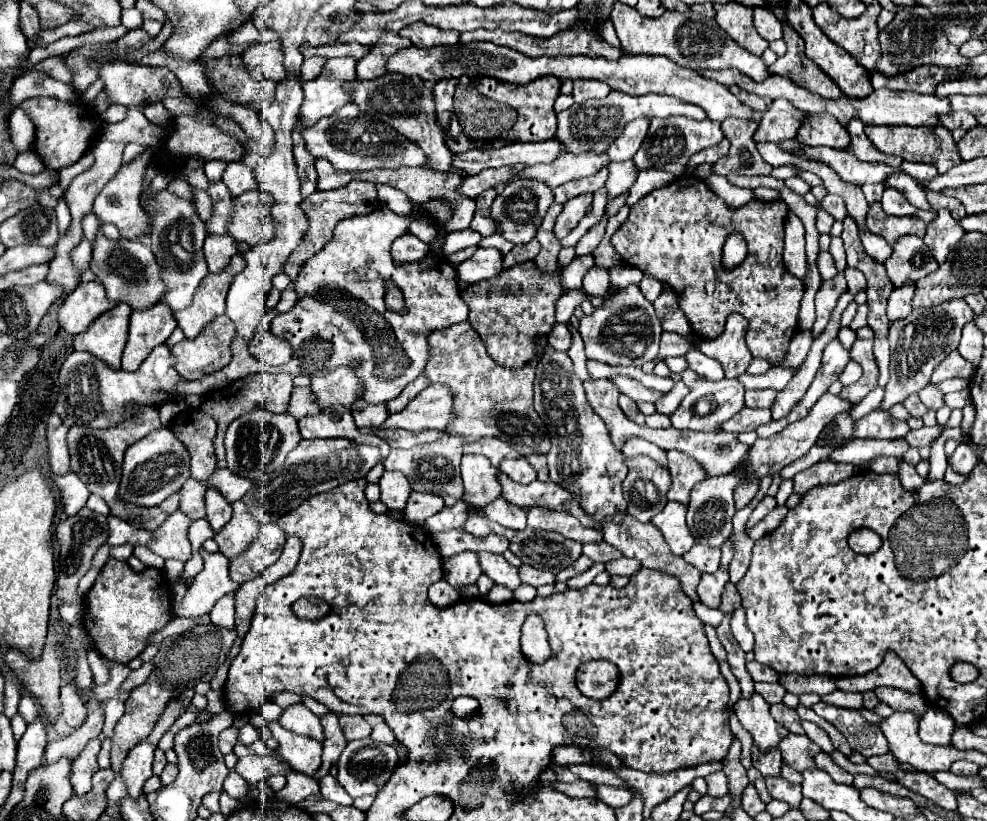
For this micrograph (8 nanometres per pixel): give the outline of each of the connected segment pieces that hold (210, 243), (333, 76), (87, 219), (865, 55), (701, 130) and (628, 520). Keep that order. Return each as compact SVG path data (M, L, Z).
M208 236L204 242L204 256L210 272L220 272L234 254L246 252L244 244L236 242L232 236Z
M332 58L324 64L318 78L304 82L300 114L306 126L316 124L320 118L330 116L340 106L352 102L352 92L344 88L344 84L352 80L356 80L356 58Z
M94 214L84 216L84 220L82 220L82 228L84 228L84 236L88 236L88 240L94 240L94 238L96 238L98 226L100 226L100 222L96 220Z
M818 4L812 8L812 18L816 26L840 48L858 60L866 70L876 70L880 58L878 28L876 18L880 14L880 4L868 6L866 12L858 18L844 18L838 12L830 10L828 4Z
M670 116L670 118L652 118L650 120L650 130L646 140L642 142L640 150L636 152L636 156L632 158L638 170L646 170L646 168L654 168L654 170L664 170L670 172L672 176L680 176L684 174L684 168L690 160L692 154L716 146L720 140L724 138L720 122L714 120L692 120L686 116Z
M624 516L620 524L614 524L614 520L604 520L604 526L602 526L602 534L604 534L604 540L608 544L612 544L614 548L622 550L624 556L630 556L630 558L636 558L640 560L640 564L644 568L652 568L652 570L664 570L668 574L674 574L680 578L682 582L682 590L692 598L692 600L698 600L698 594L696 594L696 586L700 582L700 570L698 568L692 568L692 564L686 564L686 560L682 556L674 556L662 536L662 532L652 524L652 522L638 522L636 518L632 516Z

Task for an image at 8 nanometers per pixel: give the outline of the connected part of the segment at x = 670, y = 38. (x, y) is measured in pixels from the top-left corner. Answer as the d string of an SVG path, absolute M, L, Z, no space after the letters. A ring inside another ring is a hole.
M616 2L612 8L612 24L616 28L616 34L622 44L624 54L662 54L676 62L682 68L690 70L724 70L724 68L736 68L754 82L762 82L768 78L766 64L762 58L750 54L748 50L740 48L718 24L714 18L700 16L696 12L672 12L666 10L660 18L652 20L648 16L640 16L636 8L628 4Z

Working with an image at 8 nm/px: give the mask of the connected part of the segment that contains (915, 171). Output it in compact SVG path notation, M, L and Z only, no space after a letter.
M902 162L902 172L904 174L908 174L908 176L912 176L922 188L924 188L924 182L926 180L932 180L938 172L936 172L936 168L934 166L930 166L930 164L916 164L916 162Z

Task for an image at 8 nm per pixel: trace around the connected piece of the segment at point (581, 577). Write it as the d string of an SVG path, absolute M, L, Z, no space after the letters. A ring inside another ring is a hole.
M594 564L594 566L592 566L590 570L586 570L584 574L578 574L578 576L574 576L574 578L570 578L570 580L568 580L568 588L584 588L584 586L592 584L594 576L600 574L600 572L604 572L604 564Z

